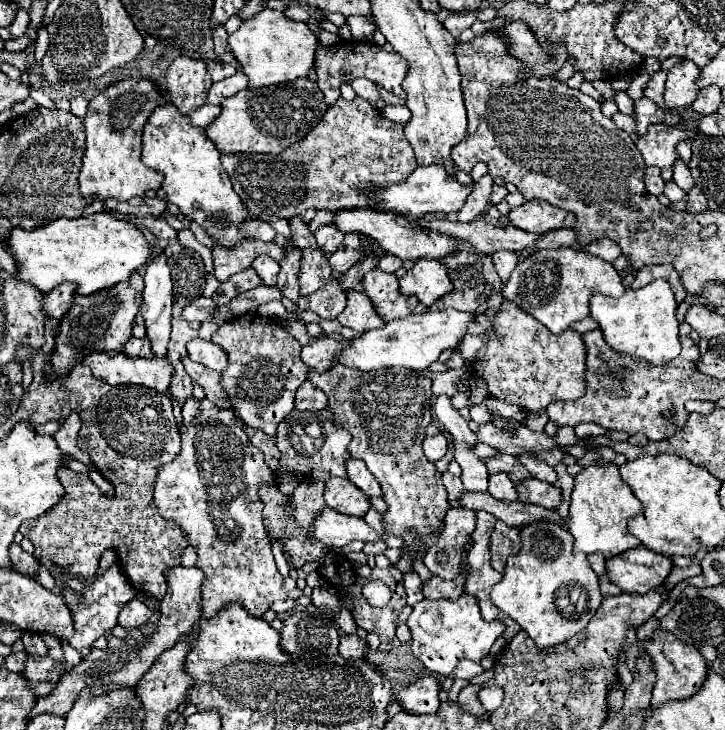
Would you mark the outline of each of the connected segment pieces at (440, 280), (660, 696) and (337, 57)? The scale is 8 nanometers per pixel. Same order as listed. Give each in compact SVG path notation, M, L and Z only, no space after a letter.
M434 259L416 261L414 267L400 279L400 293L406 297L416 295L418 301L426 307L452 291L454 285L448 279L446 267L442 267L442 263Z
M656 631L654 637L646 645L646 653L652 659L652 669L656 673L650 709L660 707L660 703L664 703L668 699L688 699L688 697L692 697L706 679L706 659L702 657L702 653L696 647L682 643L680 639L676 639L668 631Z
M338 41L336 45L330 45L330 47L318 45L314 69L316 69L316 75L318 75L318 87L324 93L324 101L328 103L328 107L332 107L336 103L336 99L340 97L340 85L342 83L352 83L358 77L366 77L366 79L374 81L378 87L382 87L382 89L386 89L386 91L390 91L398 97L404 97L402 81L404 81L406 71L408 71L406 59L398 53L384 51L382 47L378 47L372 41L368 41L368 43Z

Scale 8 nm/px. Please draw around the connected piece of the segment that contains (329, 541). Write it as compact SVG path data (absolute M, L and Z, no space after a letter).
M328 507L314 521L314 535L330 549L342 549L350 541L378 541L378 533L362 517L340 515Z

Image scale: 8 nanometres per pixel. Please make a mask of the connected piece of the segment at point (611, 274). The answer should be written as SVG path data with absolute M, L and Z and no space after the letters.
M562 247L552 251L542 249L532 257L520 261L504 285L502 295L504 299L528 311L552 333L562 333L570 327L570 323L588 317L588 299L594 291L610 297L622 297L626 287L622 285L622 277L612 263L606 263L600 257L572 247Z

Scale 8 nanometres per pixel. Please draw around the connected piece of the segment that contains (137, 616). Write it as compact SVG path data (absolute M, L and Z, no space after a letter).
M132 599L128 605L124 605L124 609L120 611L120 625L130 629L130 627L140 627L144 625L148 619L152 617L152 611L140 601L140 599Z

